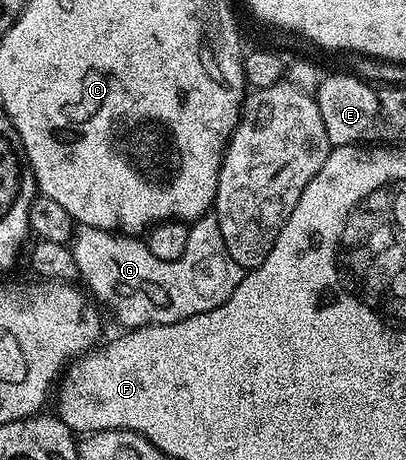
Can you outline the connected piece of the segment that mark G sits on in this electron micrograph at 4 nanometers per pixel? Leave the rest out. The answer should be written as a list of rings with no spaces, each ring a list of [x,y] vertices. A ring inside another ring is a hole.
[[[207,214],[189,225],[187,248],[178,261],[161,261],[143,241],[141,244],[138,240],[141,239],[134,234],[119,234],[114,230],[85,226],[77,229],[72,240],[74,261],[81,283],[95,301],[103,300],[110,307],[111,314],[126,330],[145,328],[148,324],[171,324],[177,320],[187,320],[201,312],[211,312],[230,297],[244,275],[243,268],[228,254],[224,246],[224,234],[220,234],[218,218],[213,214]]]

